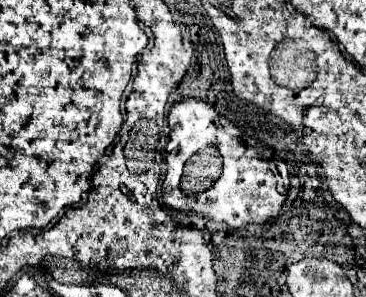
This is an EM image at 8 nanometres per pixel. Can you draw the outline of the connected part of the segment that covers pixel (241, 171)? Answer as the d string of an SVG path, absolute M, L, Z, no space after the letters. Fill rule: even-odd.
M182 99L172 105L168 113L170 141L166 147L166 179L164 179L164 203L172 209L184 213L198 213L210 221L226 223L230 227L242 227L248 223L266 223L278 217L286 195L278 191L278 175L288 175L288 167L280 161L268 145L250 139L250 149L246 143L240 145L238 129L224 119L210 103L202 99ZM214 145L224 159L222 175L202 193L186 195L180 191L180 177L184 161L188 161L196 151Z

